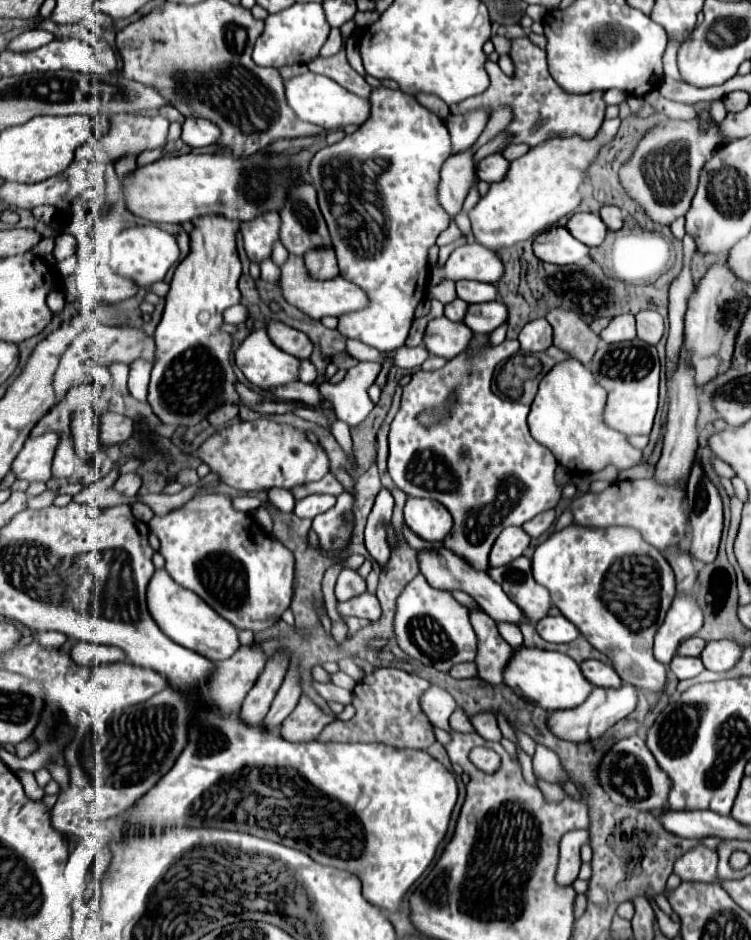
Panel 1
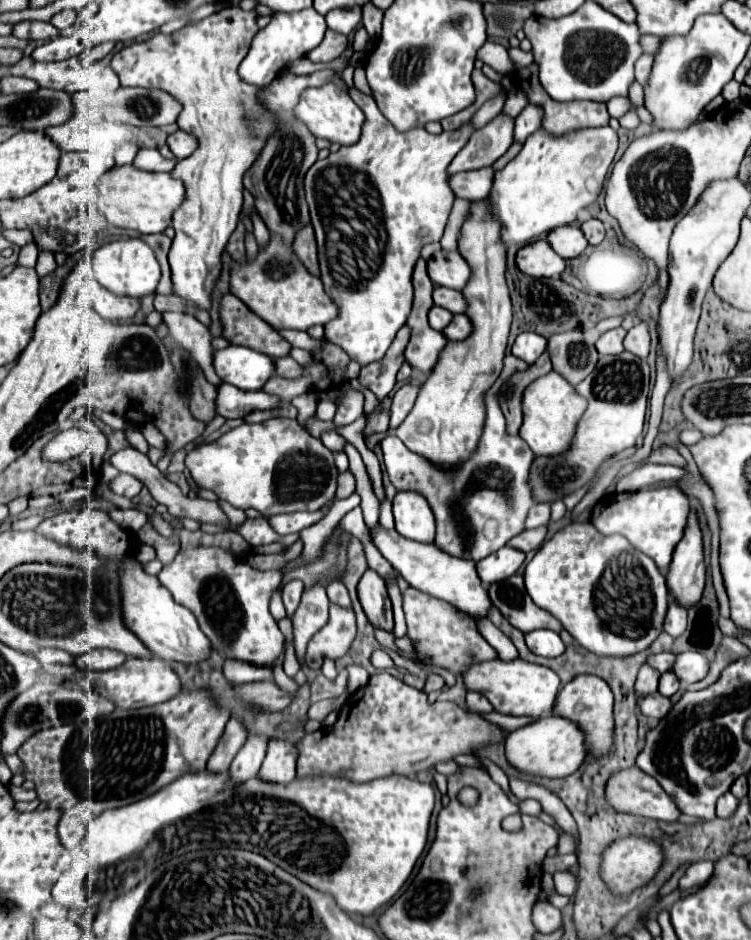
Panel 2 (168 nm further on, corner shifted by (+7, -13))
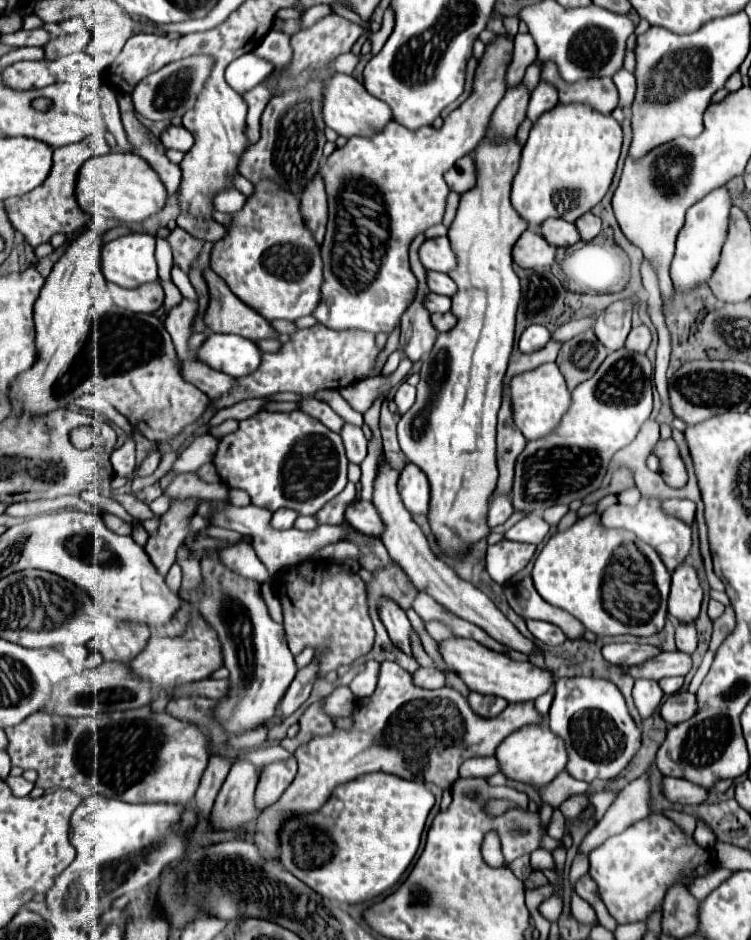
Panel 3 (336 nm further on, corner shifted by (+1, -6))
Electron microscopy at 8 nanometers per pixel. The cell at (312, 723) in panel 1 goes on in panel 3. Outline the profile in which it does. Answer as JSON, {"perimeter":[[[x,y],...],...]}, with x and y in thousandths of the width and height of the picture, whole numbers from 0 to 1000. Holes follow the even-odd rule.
{"perimeter":[[[391,805],[354,814],[346,822],[346,831],[341,837],[341,859],[354,861],[357,856],[368,854],[391,827],[394,827],[394,807]]]}

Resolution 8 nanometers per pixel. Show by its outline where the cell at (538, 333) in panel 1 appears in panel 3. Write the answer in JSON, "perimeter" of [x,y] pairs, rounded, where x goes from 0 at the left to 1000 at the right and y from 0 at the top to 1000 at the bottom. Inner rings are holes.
{"perimeter":[[[706,346],[695,354],[695,359],[690,363],[690,371],[695,376],[711,376],[711,373],[722,371],[730,363],[732,363],[732,352],[724,346]]]}

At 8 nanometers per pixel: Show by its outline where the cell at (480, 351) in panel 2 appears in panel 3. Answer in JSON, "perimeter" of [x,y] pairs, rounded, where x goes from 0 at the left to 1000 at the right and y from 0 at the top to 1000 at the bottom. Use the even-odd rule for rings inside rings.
{"perimeter":[[[642,148],[631,161],[636,178],[634,201],[613,207],[613,220],[597,252],[602,265],[610,269],[610,282],[602,288],[602,299],[610,303],[607,316],[602,316],[602,333],[607,333],[607,350],[586,354],[578,371],[562,384],[557,422],[543,439],[533,444],[530,469],[543,486],[573,512],[573,546],[570,554],[586,582],[597,590],[618,590],[621,584],[650,571],[652,563],[644,559],[644,546],[650,544],[650,524],[660,518],[660,441],[668,427],[668,403],[676,390],[676,382],[684,369],[684,344],[692,322],[692,299],[682,286],[682,263],[700,246],[698,233],[679,218],[679,199],[687,178],[692,173],[692,161],[687,148],[671,154],[655,154]]]}

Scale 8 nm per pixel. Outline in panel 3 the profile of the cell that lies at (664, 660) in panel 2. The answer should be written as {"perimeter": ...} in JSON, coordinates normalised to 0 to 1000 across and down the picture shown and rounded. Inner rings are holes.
{"perimeter":[[[812,684],[802,688],[804,701],[828,710],[850,710],[879,695],[881,693],[871,686],[850,686],[850,684]]]}

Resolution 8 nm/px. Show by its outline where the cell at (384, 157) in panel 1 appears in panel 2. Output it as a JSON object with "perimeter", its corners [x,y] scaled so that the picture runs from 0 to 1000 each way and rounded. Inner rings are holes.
{"perimeter":[[[466,94],[463,100],[487,121],[482,145],[474,153],[455,155],[437,168],[423,170],[405,189],[405,202],[423,255],[426,298],[439,319],[445,319],[445,323],[450,326],[450,336],[442,343],[431,345],[431,360],[450,366],[466,377],[469,383],[487,389],[514,377],[527,353],[541,345],[549,328],[551,281],[559,274],[559,266],[565,260],[583,257],[589,253],[605,215],[605,206],[597,198],[594,179],[621,155],[623,147],[631,140],[631,134],[628,130],[621,130],[610,138],[591,138],[589,143],[573,143],[565,136],[530,140],[509,123],[495,102],[482,100],[474,94]]]}

